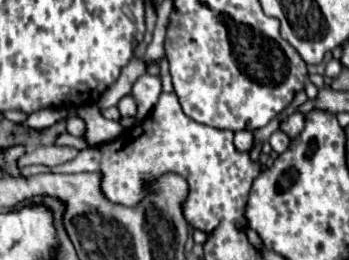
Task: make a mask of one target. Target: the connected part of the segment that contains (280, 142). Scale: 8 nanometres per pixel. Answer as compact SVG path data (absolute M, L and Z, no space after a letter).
M276 131L276 133L272 133L272 137L270 137L270 145L272 145L272 149L274 149L276 153L282 153L282 151L288 149L290 137L288 137L286 133L282 133L282 131Z

